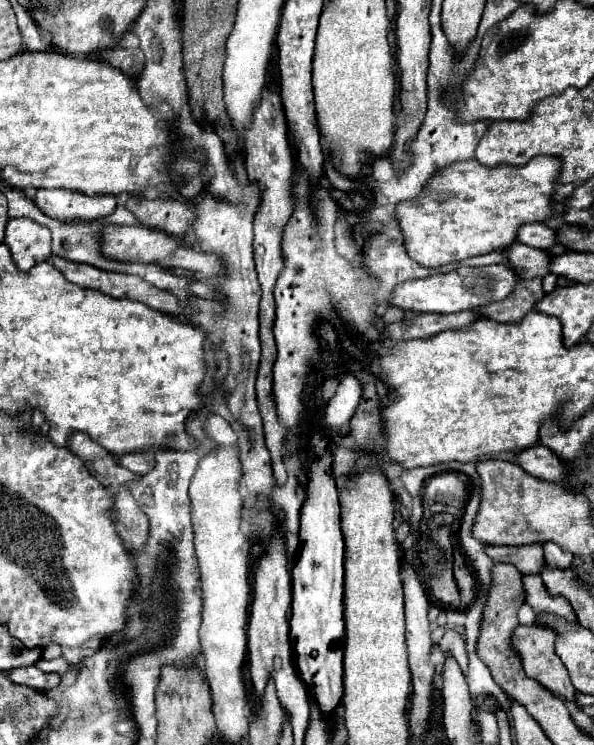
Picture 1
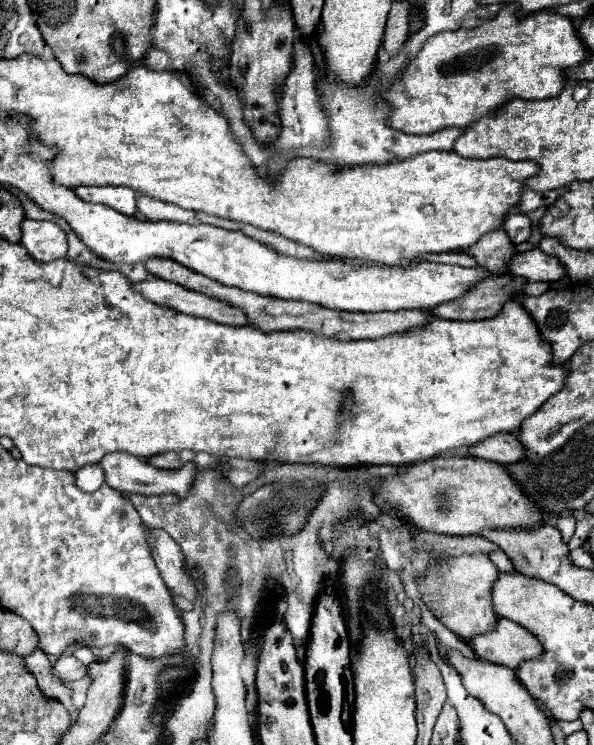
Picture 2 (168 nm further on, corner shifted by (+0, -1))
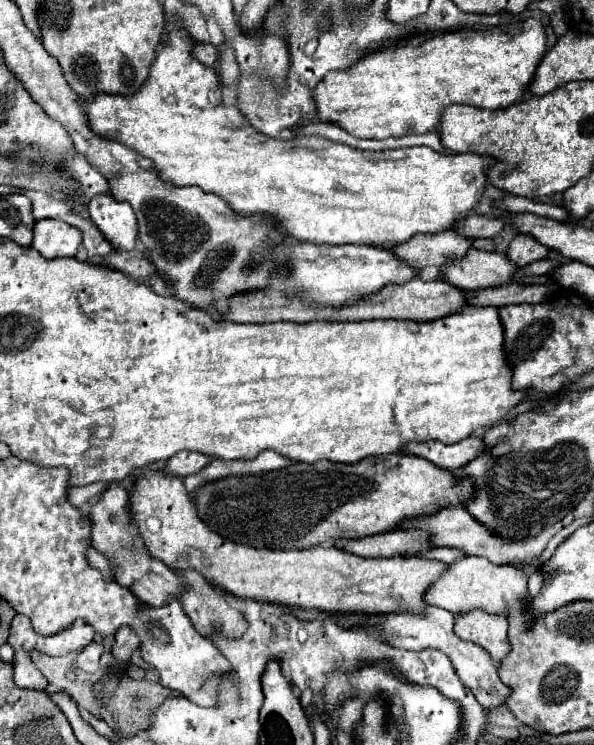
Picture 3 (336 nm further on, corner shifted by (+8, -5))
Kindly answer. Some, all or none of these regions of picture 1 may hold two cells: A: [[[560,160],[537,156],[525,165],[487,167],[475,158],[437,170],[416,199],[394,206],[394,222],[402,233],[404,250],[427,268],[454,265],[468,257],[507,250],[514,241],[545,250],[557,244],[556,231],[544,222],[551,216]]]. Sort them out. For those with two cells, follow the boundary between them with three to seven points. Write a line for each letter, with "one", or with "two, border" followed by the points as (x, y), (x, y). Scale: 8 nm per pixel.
A: two, border (543, 223), (539, 221), (525, 222), (517, 230), (516, 239)

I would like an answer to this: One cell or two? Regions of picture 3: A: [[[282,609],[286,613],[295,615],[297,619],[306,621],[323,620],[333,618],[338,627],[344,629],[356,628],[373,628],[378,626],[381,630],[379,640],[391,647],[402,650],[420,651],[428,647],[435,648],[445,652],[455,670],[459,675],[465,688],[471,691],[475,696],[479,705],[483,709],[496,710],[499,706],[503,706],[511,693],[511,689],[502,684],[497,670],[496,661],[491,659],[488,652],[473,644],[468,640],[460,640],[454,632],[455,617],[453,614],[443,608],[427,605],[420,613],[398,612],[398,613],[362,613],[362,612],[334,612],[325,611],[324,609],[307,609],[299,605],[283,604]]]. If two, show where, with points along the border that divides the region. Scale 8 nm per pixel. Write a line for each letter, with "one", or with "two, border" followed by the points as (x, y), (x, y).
A: one

